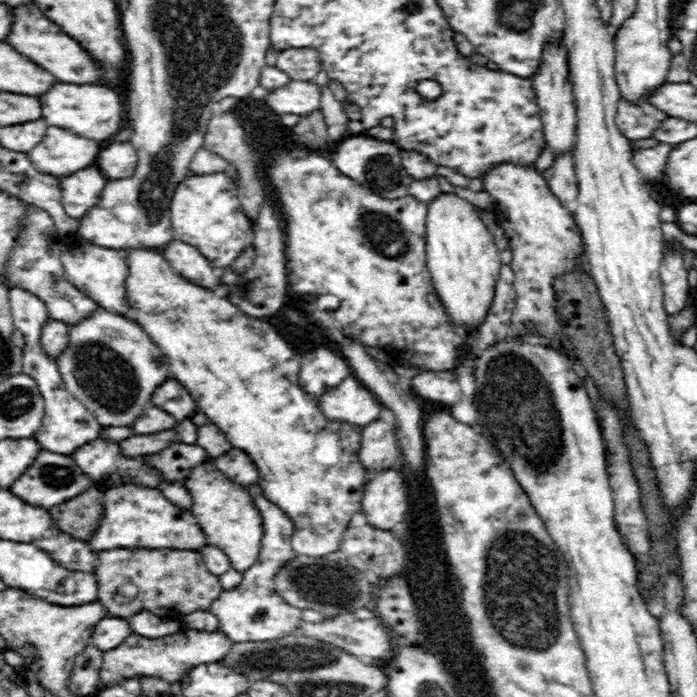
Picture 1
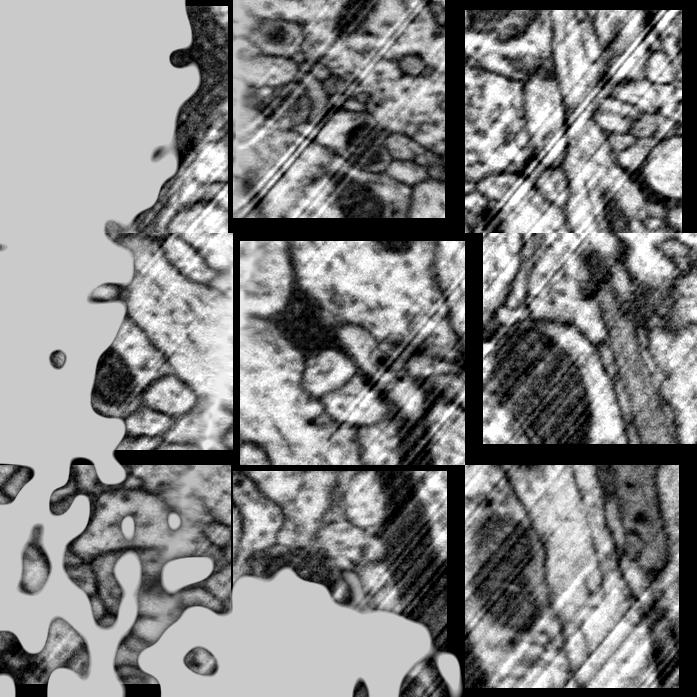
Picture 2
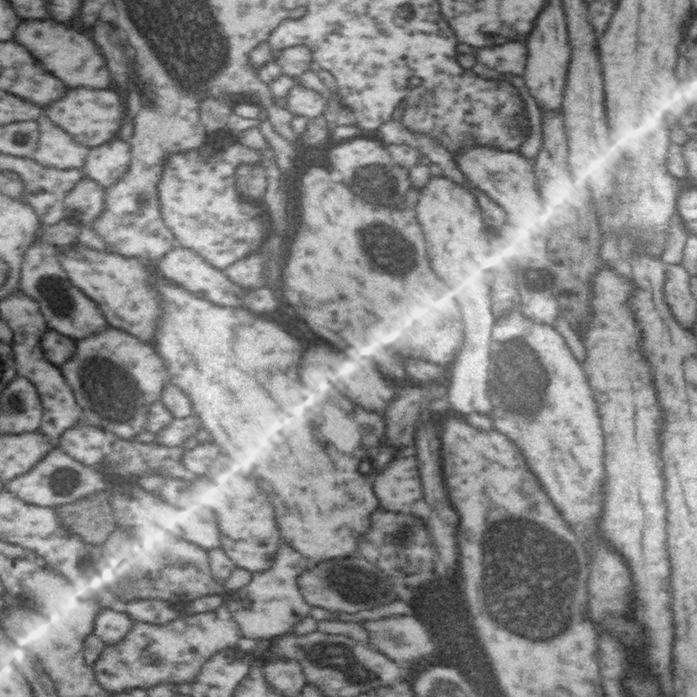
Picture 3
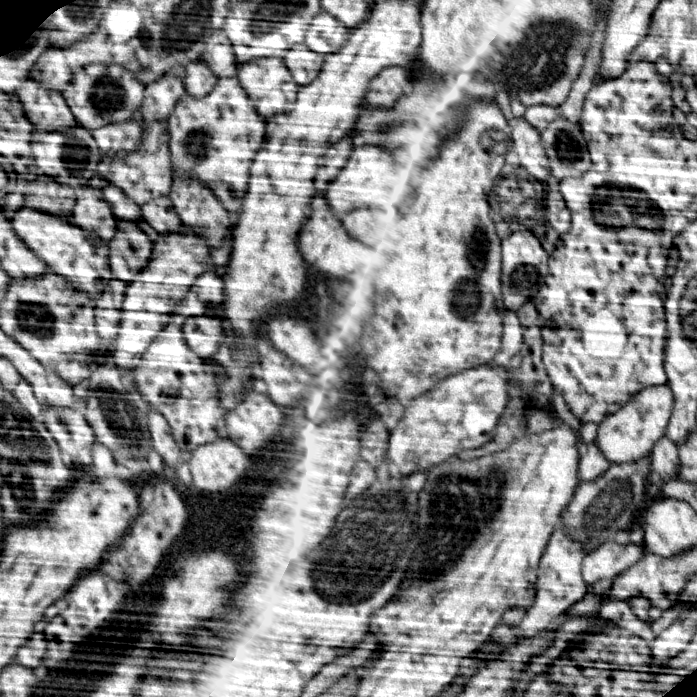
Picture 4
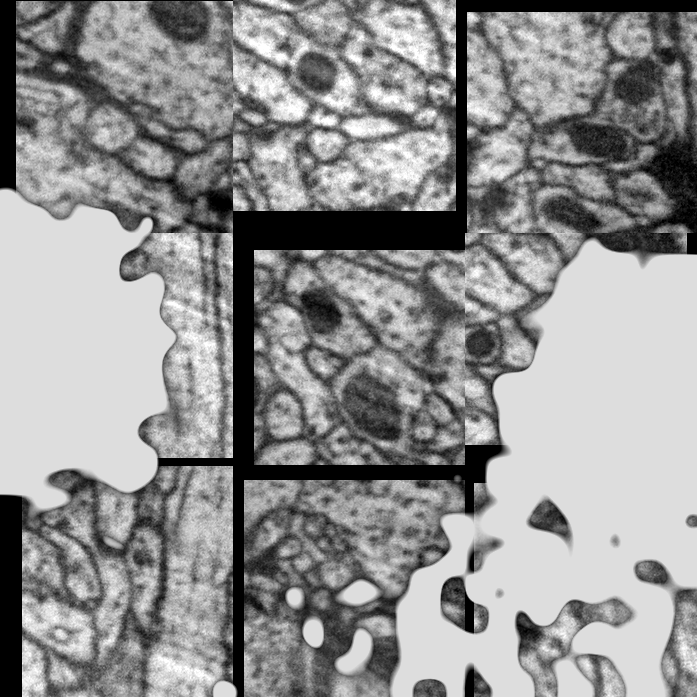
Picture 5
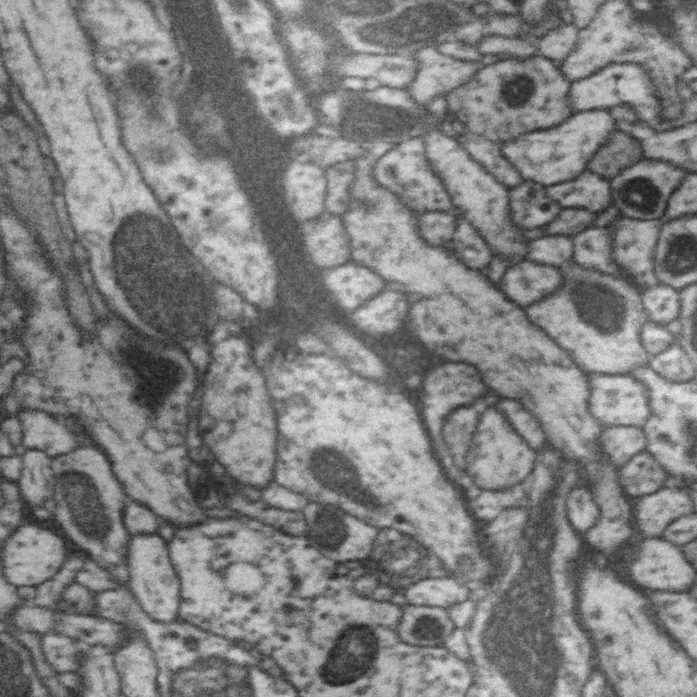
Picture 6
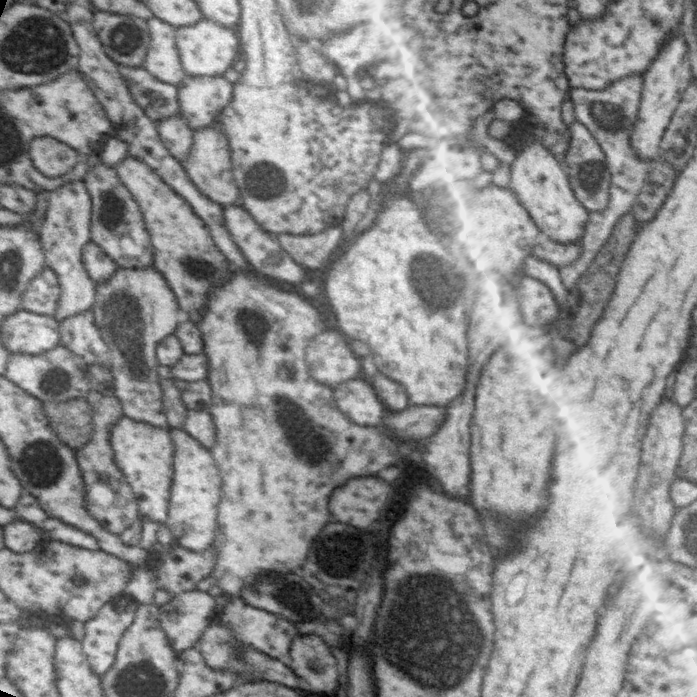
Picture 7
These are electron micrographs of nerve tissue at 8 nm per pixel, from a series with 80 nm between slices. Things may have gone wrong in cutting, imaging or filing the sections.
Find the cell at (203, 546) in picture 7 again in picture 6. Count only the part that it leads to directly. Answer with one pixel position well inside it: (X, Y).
(483, 202)

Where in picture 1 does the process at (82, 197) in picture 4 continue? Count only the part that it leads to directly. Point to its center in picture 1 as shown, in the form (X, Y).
(103, 461)

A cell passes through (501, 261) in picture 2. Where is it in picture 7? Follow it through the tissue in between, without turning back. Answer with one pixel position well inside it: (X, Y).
(505, 237)

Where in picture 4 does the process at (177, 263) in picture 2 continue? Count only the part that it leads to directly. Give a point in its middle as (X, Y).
(340, 152)

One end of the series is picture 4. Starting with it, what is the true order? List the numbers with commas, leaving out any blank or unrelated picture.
4, 6, 2, 1, 3, 5, 7

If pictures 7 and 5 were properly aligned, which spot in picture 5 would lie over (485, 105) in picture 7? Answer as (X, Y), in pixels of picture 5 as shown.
(410, 558)

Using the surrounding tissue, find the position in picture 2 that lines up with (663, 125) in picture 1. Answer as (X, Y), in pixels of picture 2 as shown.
(649, 122)

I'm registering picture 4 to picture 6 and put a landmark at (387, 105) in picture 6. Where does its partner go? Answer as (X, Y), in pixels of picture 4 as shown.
(109, 429)

